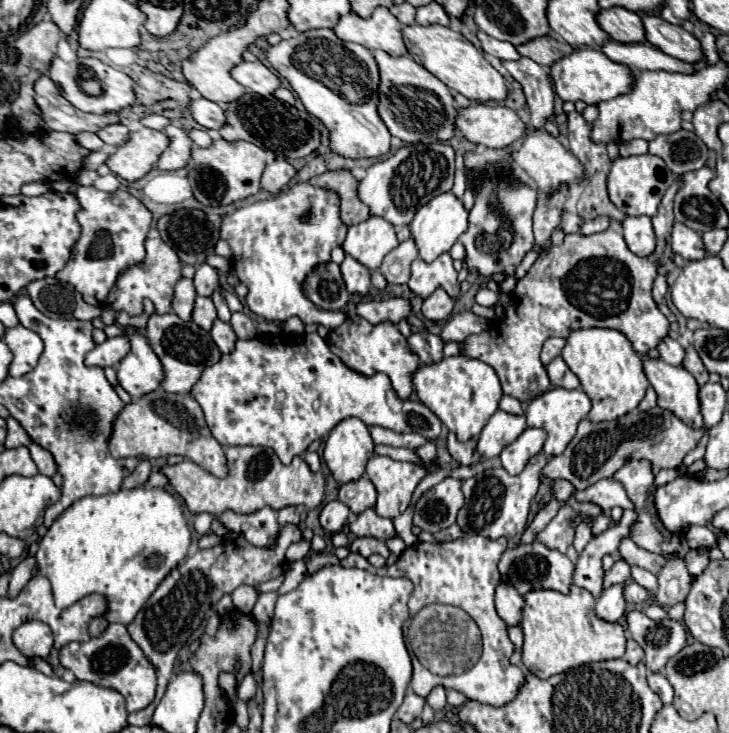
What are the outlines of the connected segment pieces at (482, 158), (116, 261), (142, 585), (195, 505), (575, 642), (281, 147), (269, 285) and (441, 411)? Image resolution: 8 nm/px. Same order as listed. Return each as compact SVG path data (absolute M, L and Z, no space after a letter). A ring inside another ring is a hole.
M486 148L482 154L470 152L466 158L466 168L474 172L474 176L480 180L480 188L476 190L476 204L470 210L470 226L460 236L460 242L466 248L466 262L468 270L476 270L480 276L492 276L492 274L514 274L514 270L520 266L522 258L532 250L534 236L532 236L532 212L536 206L538 192L536 188L530 188L526 184L510 186L504 180L496 180L488 174L494 174L494 170L510 168L508 154L504 150L492 150Z
M80 186L76 190L76 198L82 206L80 212L76 214L80 222L81 234L72 250L72 258L68 260L64 270L56 274L56 278L60 282L72 284L88 304L104 306L120 274L132 264L144 262L146 258L144 242L152 226L152 214L140 200L136 200L126 190L116 190L108 194L92 186L90 188ZM96 246L98 246L98 256L96 256Z
M134 488L118 490L108 496L84 498L72 504L72 508L68 508L68 512L64 512L64 516L60 516L60 520L56 520L40 540L36 562L38 574L46 576L52 584L52 596L58 608L68 608L84 596L98 592L108 596L110 611L104 614L107 621L127 626L164 576L184 560L188 546L190 530L175 495L164 488ZM70 562L78 562L78 570L70 570Z
M228 446L226 460L228 460L228 476L222 480L190 460L184 460L174 466L166 464L160 468L160 472L168 476L172 488L184 498L192 514L208 512L214 516L226 510L234 510L236 514L250 514L264 506L270 506L274 510L280 510L284 506L306 506L312 510L322 504L326 486L324 476L322 472L310 472L308 464L300 456L296 456L288 466L284 466L280 464L272 448Z
M572 586L570 594L560 594L556 590L532 590L524 596L524 600L522 662L532 674L550 678L580 664L624 656L624 628L596 616L596 600L588 590L578 586Z
M244 94L236 102L224 104L226 124L220 128L220 136L228 142L246 140L264 150L272 150L276 158L284 160L298 160L312 154L320 146L320 120L314 116L302 116L294 106L278 102L274 96L258 96L258 94ZM280 108L280 118L278 118ZM280 122L280 124L278 124Z
M298 182L280 192L276 198L260 200L228 214L220 226L220 238L232 248L234 270L240 282L248 286L246 304L264 320L286 322L298 316L304 324L322 324L332 330L344 320L344 312L322 312L302 292L302 282L308 272L330 260L330 250L346 238L346 226L338 214L338 196L322 188Z
M470 356L444 358L436 364L420 364L412 374L412 384L420 402L426 404L442 424L464 442L482 432L490 416L498 410L498 400L502 396L494 368Z

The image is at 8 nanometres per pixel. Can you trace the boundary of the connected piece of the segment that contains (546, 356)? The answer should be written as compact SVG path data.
M554 336L554 338L548 338L548 340L544 342L544 348L542 348L542 364L548 366L556 356L560 356L564 344L566 344L564 338L556 338L556 336Z

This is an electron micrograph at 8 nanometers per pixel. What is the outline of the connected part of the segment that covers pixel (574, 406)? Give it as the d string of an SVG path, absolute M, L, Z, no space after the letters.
M552 388L540 396L536 396L528 410L526 410L526 418L528 418L528 426L536 426L546 430L548 438L544 442L544 454L548 456L558 456L560 452L564 452L564 448L568 446L568 442L572 440L572 436L576 434L576 426L580 420L586 418L590 410L590 400L584 394L584 390L564 390L564 388Z

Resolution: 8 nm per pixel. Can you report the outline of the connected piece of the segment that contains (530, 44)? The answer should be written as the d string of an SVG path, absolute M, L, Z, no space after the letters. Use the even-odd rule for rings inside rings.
M540 36L540 38L532 38L520 46L516 46L518 54L520 56L526 56L542 66L552 66L556 60L576 52L574 46L562 42L562 40L556 40L552 36Z

